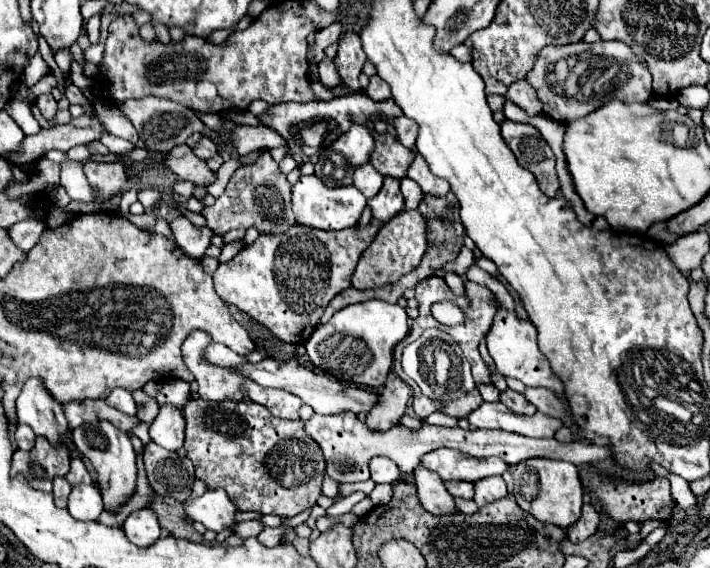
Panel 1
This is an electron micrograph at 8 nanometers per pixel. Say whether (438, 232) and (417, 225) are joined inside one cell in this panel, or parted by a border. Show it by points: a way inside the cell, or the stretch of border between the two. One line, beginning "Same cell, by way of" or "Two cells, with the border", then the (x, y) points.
Two cells, with the border (398, 283), (406, 274), (409, 274), (420, 265), (424, 254), (428, 251), (429, 220), (418, 209)

